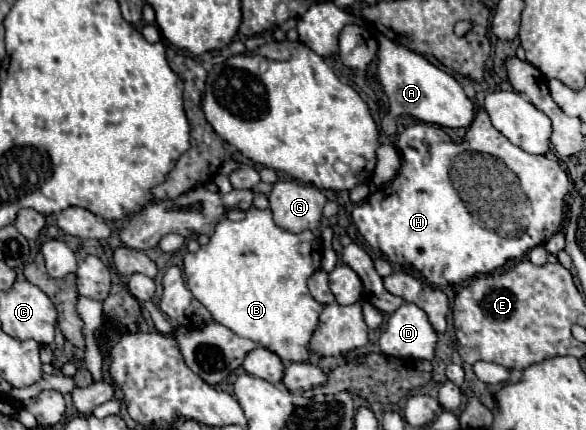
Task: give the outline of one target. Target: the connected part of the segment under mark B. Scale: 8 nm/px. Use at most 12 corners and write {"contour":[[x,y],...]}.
{"contour":[[270,209],[184,255],[214,323],[310,361],[321,253]]}

